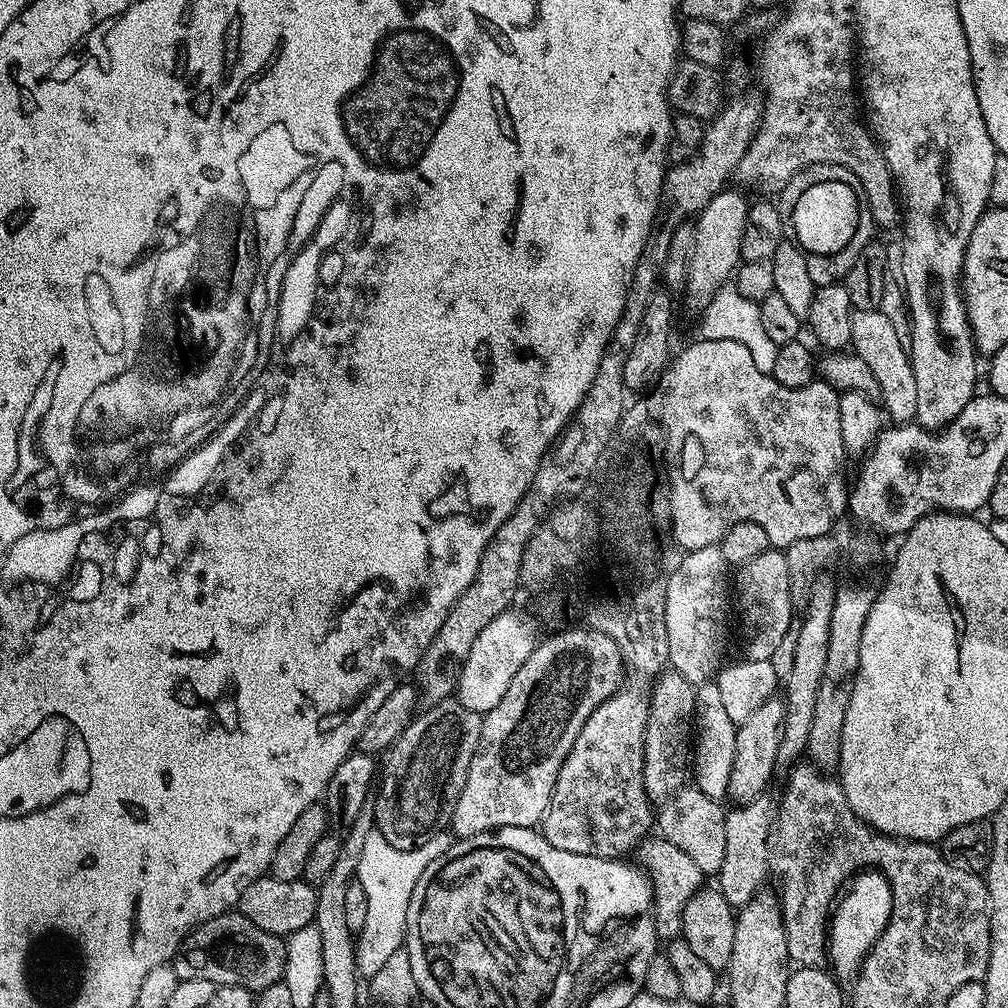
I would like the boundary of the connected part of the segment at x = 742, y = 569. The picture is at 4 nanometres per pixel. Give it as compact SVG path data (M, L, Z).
M769 550L758 554L758 558L750 558L750 562L739 565L735 569L736 580L734 576L734 600L740 603L740 628L744 631L744 652L743 655L750 660L771 660L774 650L778 650L778 645L783 642L783 640L789 639L790 633L794 628L794 620L792 624L792 568L793 565L790 563L787 555L780 550Z

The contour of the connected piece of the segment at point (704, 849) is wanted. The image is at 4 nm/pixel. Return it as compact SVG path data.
M685 786L666 801L658 812L658 832L668 840L682 854L686 854L698 866L698 870L705 874L719 873L722 858L726 854L726 815L725 805L719 800L702 794L702 790L695 786Z

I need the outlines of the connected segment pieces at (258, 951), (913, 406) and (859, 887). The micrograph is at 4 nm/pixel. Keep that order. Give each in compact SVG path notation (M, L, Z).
M229 910L221 916L210 918L193 928L191 934L179 944L171 966L180 980L190 981L192 978L206 978L218 986L239 984L241 988L247 988L249 992L255 994L261 992L266 986L283 981L287 949L288 945L281 937L266 934L266 930L258 930L258 926L254 926L254 922L250 922L250 918L243 916L239 910Z
M884 310L853 311L850 348L855 356L866 362L866 366L870 366L874 378L878 380L878 400L887 419L889 416L892 419L889 421L897 425L915 421L918 410L918 382L914 382L912 358L905 341L904 344L900 341L900 332L896 329L895 322L884 313Z
M861 870L847 881L842 895L835 901L830 912L828 926L828 950L827 959L832 960L830 965L837 981L855 981L860 974L860 967L864 965L864 959L868 951L878 942L882 930L890 922L892 913L892 891L890 882L879 870Z

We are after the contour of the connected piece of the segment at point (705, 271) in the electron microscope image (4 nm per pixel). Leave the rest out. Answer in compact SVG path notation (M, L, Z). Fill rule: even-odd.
M725 190L715 196L707 206L700 211L695 221L696 241L692 251L692 261L688 264L688 304L696 310L702 310L714 298L720 287L727 285L733 279L734 273L742 261L742 234L748 225L750 200L740 192Z

